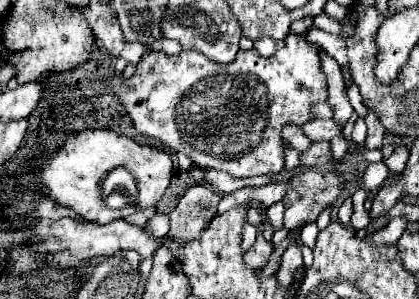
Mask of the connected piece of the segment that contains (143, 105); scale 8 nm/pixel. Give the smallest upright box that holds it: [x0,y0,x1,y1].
[89,31,329,177]

